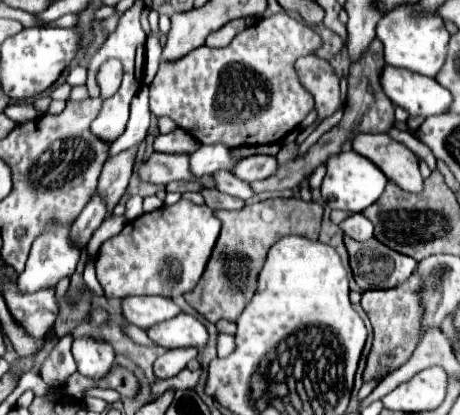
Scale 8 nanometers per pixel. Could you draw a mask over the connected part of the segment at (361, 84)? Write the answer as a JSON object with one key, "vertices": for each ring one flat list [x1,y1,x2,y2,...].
{"vertices":[[376,40,372,42,372,50,368,50,368,54,352,64,350,68,350,76,348,76,348,102,346,102,346,110,344,110,344,118,340,120,338,126,334,126,332,130,328,130,314,146,310,146,310,150,302,156,296,156,292,162,278,166,278,172,272,178,260,180,260,182,252,182,252,188,256,192,266,192,266,190,288,190,288,188,298,188,302,184,302,180,306,176,310,176,314,172,316,166,320,166,322,162,326,162,330,156,346,152,352,148,352,140,358,134,378,134,378,132,386,132,392,122,394,122,394,104,390,102,390,98,384,94,382,86,380,86,380,74,382,68,386,66,384,60,384,48,382,42]]}

